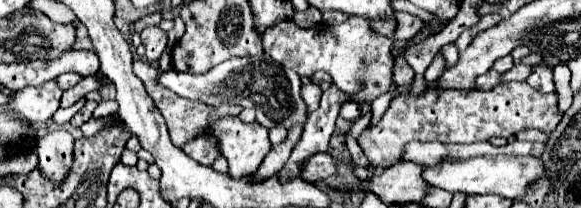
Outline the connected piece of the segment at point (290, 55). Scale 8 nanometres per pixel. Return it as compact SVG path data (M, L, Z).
M352 17L336 27L320 25L314 29L300 29L294 25L294 21L284 21L276 27L270 27L262 35L264 53L268 53L276 63L298 71L300 77L312 77L316 71L326 71L332 75L332 81L338 89L364 103L370 103L378 95L386 93L392 83L392 41L394 39L374 31L366 19L358 17Z

